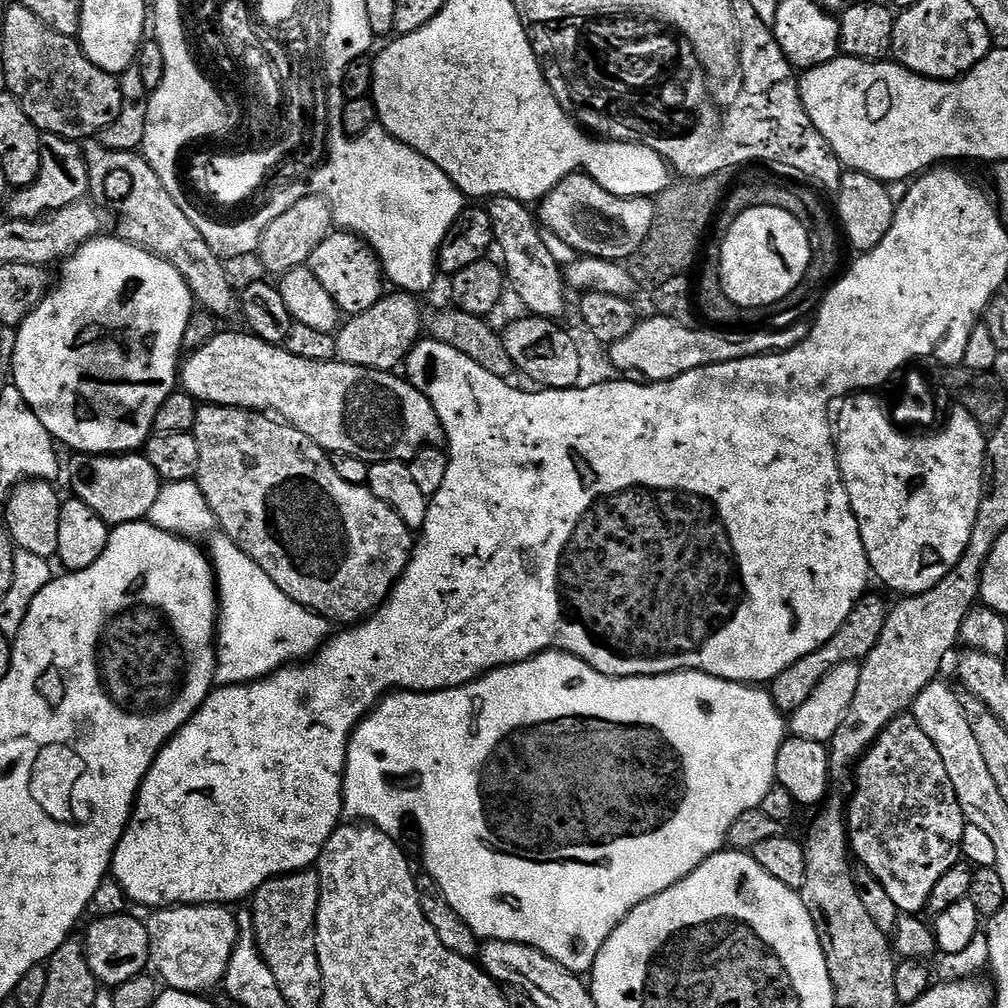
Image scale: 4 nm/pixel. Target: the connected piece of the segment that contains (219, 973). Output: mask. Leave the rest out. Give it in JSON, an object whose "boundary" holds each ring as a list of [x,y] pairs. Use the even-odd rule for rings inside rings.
{"boundary":[[[182,904],[175,908],[161,908],[149,916],[152,917],[147,917],[146,923],[152,951],[151,963],[154,968],[156,964],[159,979],[171,991],[204,994],[207,988],[215,984],[217,987],[223,981],[237,934],[236,917],[231,907]]]}

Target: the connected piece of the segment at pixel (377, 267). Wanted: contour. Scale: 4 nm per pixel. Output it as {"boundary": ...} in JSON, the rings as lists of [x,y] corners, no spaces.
{"boundary":[[[333,231],[320,243],[318,250],[310,254],[306,266],[312,271],[314,278],[322,282],[326,294],[330,294],[330,298],[345,317],[357,316],[370,310],[370,306],[374,306],[385,295],[380,258],[368,245],[368,241],[363,236],[357,236],[355,232]]]}

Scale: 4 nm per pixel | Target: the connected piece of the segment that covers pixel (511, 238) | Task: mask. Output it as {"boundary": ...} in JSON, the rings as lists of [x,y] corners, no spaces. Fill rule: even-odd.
{"boundary":[[[509,196],[491,197],[486,204],[494,227],[495,245],[501,250],[502,264],[509,285],[516,287],[516,296],[534,316],[544,316],[548,320],[559,321],[560,315],[568,308],[568,296],[564,268],[556,261],[554,253],[544,241],[545,233],[537,213],[532,212],[527,203]],[[544,235],[544,236],[543,236]],[[565,292],[565,293],[564,293]]]}

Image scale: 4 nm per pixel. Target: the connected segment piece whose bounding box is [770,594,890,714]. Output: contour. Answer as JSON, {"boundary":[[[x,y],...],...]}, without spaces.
{"boundary":[[[865,595],[850,614],[850,618],[846,618],[846,622],[838,630],[838,634],[834,634],[834,638],[830,638],[830,642],[826,642],[818,650],[798,658],[798,662],[794,662],[786,670],[782,670],[782,674],[778,674],[770,681],[772,701],[776,703],[781,713],[796,712],[798,706],[805,704],[810,698],[810,694],[814,694],[818,682],[822,682],[822,678],[826,678],[826,674],[830,674],[830,670],[834,670],[834,666],[863,662],[870,654],[870,650],[874,650],[874,646],[878,646],[878,638],[882,638],[882,630],[886,627],[890,604],[887,604],[882,597],[872,595]]]}

